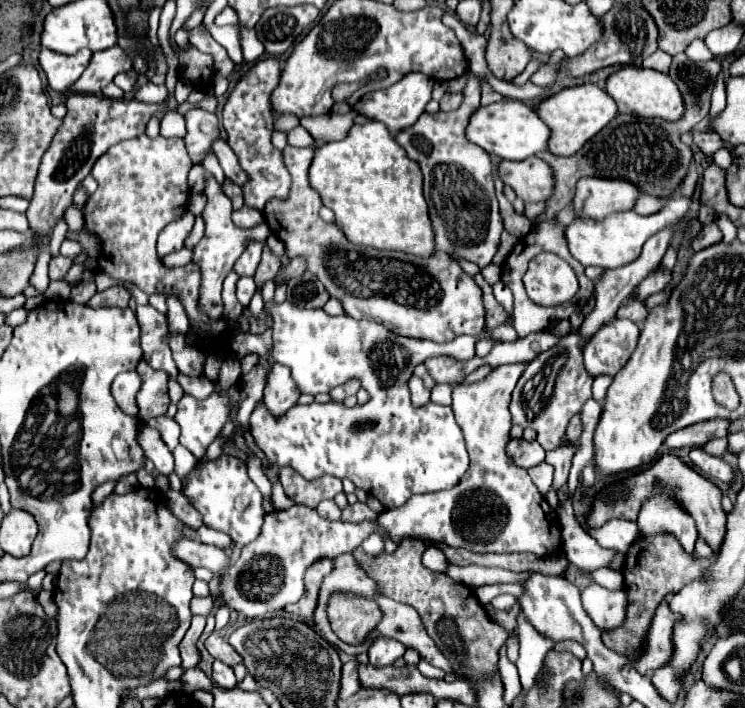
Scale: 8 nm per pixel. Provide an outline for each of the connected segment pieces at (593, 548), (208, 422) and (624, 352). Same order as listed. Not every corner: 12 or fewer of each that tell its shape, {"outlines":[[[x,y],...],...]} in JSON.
{"outlines":[[[560,505],[564,555],[586,571],[610,567],[616,551],[600,547]],[[240,387],[208,399],[184,395],[180,443],[202,459],[240,405]],[[628,319],[602,325],[584,349],[592,377],[614,377],[636,349]]]}

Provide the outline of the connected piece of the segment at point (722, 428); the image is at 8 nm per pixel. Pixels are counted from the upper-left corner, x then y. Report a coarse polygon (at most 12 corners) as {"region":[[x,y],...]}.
{"region":[[712,419],[672,433],[664,445],[702,447],[728,435],[726,419]]}

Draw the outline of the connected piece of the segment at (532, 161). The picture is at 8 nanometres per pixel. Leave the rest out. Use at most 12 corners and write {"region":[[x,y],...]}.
{"region":[[502,161],[500,177],[526,203],[548,201],[552,167]]}

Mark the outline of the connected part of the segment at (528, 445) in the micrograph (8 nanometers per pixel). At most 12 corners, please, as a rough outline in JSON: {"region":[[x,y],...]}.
{"region":[[512,439],[506,445],[514,465],[530,469],[544,461],[538,441]]}

